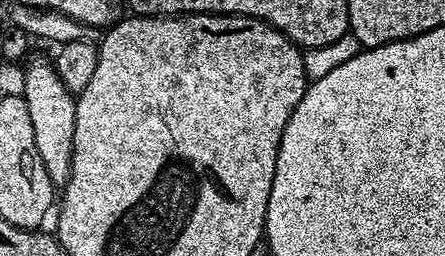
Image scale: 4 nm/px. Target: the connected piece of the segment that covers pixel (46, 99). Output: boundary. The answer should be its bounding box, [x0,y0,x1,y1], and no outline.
[23,60,77,186]

